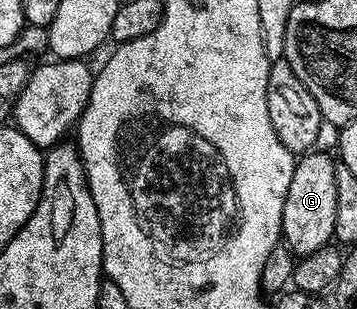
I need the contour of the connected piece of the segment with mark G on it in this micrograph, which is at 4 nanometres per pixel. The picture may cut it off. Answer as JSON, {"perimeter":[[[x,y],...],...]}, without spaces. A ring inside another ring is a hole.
{"perimeter":[[[322,149],[307,151],[294,164],[292,185],[288,185],[288,197],[284,197],[282,214],[282,239],[285,246],[301,257],[316,253],[334,239],[336,225],[336,163]]]}

